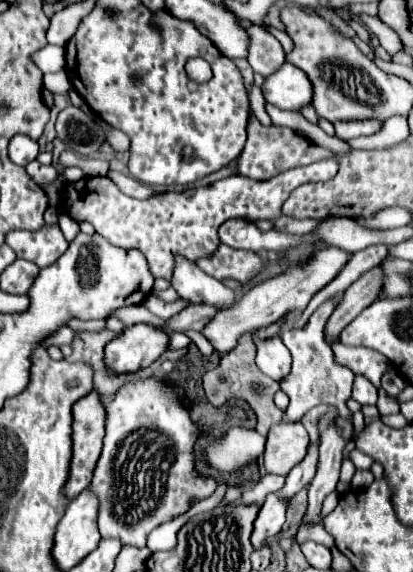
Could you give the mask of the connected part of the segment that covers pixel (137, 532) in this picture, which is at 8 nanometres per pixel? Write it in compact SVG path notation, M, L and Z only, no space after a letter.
M150 377L144 381L124 385L116 397L106 403L106 435L102 455L96 463L92 481L88 485L90 491L100 499L100 515L98 515L98 531L102 539L120 539L122 545L130 547L146 547L148 533L176 519L192 507L192 501L208 499L216 491L216 481L210 477L202 477L194 471L194 443L198 439L198 427L190 421L188 411L180 403L182 389L166 385L160 377Z

